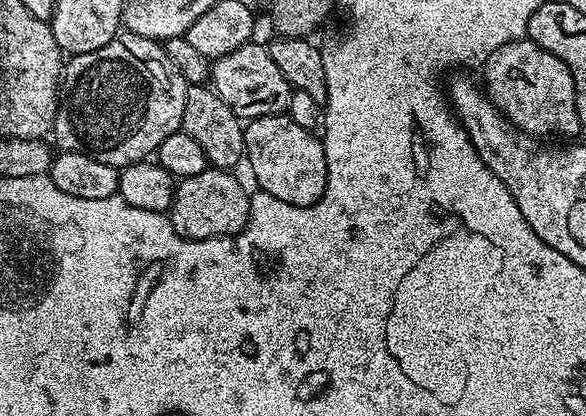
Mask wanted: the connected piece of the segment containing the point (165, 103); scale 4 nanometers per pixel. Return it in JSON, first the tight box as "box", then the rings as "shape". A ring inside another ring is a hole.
{"box":[54,32,189,170],"shape":[[[132,32],[113,37],[101,50],[71,56],[61,73],[59,109],[55,111],[54,143],[65,152],[84,152],[97,162],[105,162],[120,170],[154,157],[161,142],[169,134],[180,131],[185,114],[185,98],[189,83],[168,58],[164,45]]]}

